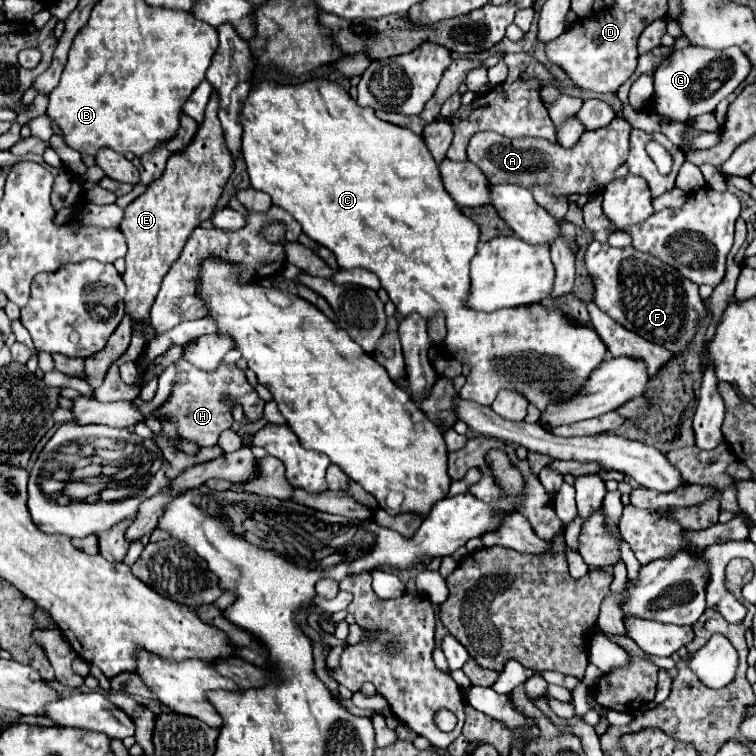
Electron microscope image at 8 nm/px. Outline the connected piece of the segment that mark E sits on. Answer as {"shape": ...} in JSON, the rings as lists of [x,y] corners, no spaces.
{"shape":[[[216,90],[210,96],[210,102],[206,106],[204,112],[204,120],[198,124],[198,132],[194,134],[192,142],[184,146],[184,150],[172,154],[168,158],[168,164],[164,168],[164,176],[156,178],[156,182],[150,182],[146,186],[146,192],[142,196],[138,196],[132,204],[128,204],[128,208],[124,210],[124,220],[120,224],[120,230],[126,238],[128,244],[128,254],[126,254],[126,272],[122,274],[124,284],[128,288],[126,292],[126,312],[132,316],[132,320],[142,320],[148,322],[148,314],[150,314],[150,306],[160,290],[160,282],[166,276],[168,268],[172,266],[172,262],[178,258],[180,250],[184,248],[184,242],[188,240],[190,232],[198,226],[198,222],[208,220],[214,212],[214,206],[218,202],[218,196],[226,184],[226,180],[230,178],[232,170],[234,170],[234,158],[224,142],[224,132],[218,120],[218,94]]]}

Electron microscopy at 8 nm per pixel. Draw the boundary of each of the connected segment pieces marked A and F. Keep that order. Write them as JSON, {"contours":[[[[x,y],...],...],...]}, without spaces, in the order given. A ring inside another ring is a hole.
{"contours":[[[[614,118],[604,128],[584,132],[582,140],[570,150],[550,144],[544,138],[510,140],[496,132],[480,132],[468,144],[468,160],[484,172],[488,182],[514,182],[524,188],[552,182],[552,194],[586,194],[604,188],[614,178],[614,170],[624,164],[630,130],[632,126],[628,120]],[[592,182],[596,182],[596,186],[592,186]]],[[[596,240],[588,246],[584,262],[586,262],[588,274],[594,280],[596,306],[602,312],[606,312],[610,318],[614,318],[618,324],[622,324],[624,328],[636,332],[638,336],[642,336],[650,342],[664,346],[670,352],[684,350],[688,346],[688,342],[694,338],[698,320],[704,316],[704,302],[698,294],[698,284],[684,278],[674,266],[666,266],[658,258],[644,254],[644,252],[638,252],[634,246],[612,248],[610,244],[600,244]]]]}

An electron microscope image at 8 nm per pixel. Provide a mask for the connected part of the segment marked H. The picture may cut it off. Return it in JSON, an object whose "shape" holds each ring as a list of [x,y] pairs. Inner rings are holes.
{"shape":[[[178,360],[180,372],[176,376],[174,388],[166,404],[156,412],[156,416],[162,420],[172,418],[178,424],[178,432],[182,438],[196,442],[198,446],[214,446],[218,442],[218,436],[222,430],[230,428],[232,414],[230,406],[232,402],[240,402],[244,406],[244,414],[254,422],[262,418],[264,400],[256,394],[256,390],[248,384],[246,374],[236,368],[236,364],[220,364],[216,372],[206,374],[202,370],[196,370],[186,360]],[[226,398],[226,402],[224,402]]]}

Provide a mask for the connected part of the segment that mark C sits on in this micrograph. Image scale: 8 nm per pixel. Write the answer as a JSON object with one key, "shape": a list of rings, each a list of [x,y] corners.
{"shape":[[[310,80],[310,82],[298,84],[298,86],[280,86],[280,84],[270,84],[270,82],[258,84],[248,94],[248,98],[244,102],[244,108],[242,108],[242,114],[240,114],[240,124],[244,128],[244,132],[242,132],[242,154],[244,154],[244,160],[246,160],[246,166],[248,166],[248,176],[250,176],[252,188],[270,194],[274,204],[282,206],[286,212],[290,212],[300,222],[302,232],[306,236],[310,236],[318,244],[332,250],[340,268],[346,268],[346,270],[348,268],[366,268],[366,270],[374,272],[378,276],[382,288],[388,292],[390,300],[396,304],[396,310],[402,316],[416,312],[426,322],[430,322],[432,316],[436,316],[438,312],[444,314],[444,318],[446,318],[446,338],[444,338],[444,344],[442,344],[444,352],[448,356],[456,358],[460,364],[470,368],[470,372],[466,376],[466,384],[458,392],[464,400],[472,400],[472,402],[478,402],[482,406],[490,406],[494,402],[496,394],[502,388],[506,388],[506,390],[512,390],[512,392],[528,398],[530,404],[534,404],[540,412],[544,412],[550,402],[562,402],[562,400],[574,398],[574,394],[578,394],[578,390],[582,390],[590,372],[596,370],[596,366],[600,366],[602,360],[606,360],[608,348],[602,344],[596,330],[590,324],[574,322],[570,316],[566,316],[558,308],[546,308],[540,302],[536,302],[534,306],[504,308],[504,310],[496,310],[496,312],[490,312],[490,314],[488,312],[476,312],[476,310],[468,308],[468,304],[466,304],[468,294],[470,294],[470,272],[468,272],[468,268],[470,268],[472,256],[478,252],[480,226],[472,218],[464,216],[460,212],[460,208],[456,206],[456,202],[452,200],[452,196],[444,190],[442,180],[440,180],[440,172],[438,172],[438,164],[434,162],[432,154],[428,154],[428,148],[426,148],[422,136],[416,136],[408,128],[400,128],[400,126],[394,126],[390,122],[376,118],[372,108],[360,108],[348,96],[348,92],[342,86],[338,86],[334,82],[326,82],[326,80]]]}

